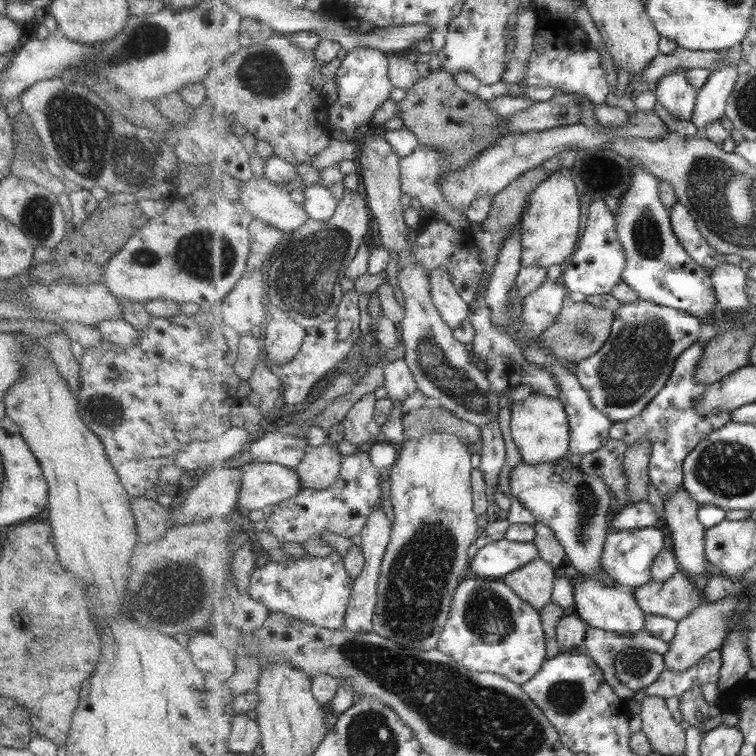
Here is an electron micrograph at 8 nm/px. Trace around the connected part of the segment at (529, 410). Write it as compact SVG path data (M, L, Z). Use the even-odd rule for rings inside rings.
M531 392L523 400L512 403L511 431L524 463L529 465L560 461L568 456L572 446L572 431L565 404L545 394Z

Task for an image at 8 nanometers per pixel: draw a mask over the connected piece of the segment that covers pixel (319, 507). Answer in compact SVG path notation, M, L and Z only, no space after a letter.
M359 451L343 458L339 479L332 488L303 488L298 496L275 506L274 511L265 518L267 528L271 528L271 534L275 534L281 544L297 542L302 545L317 538L324 541L325 534L336 534L357 541L369 516L381 505L381 474L368 452Z

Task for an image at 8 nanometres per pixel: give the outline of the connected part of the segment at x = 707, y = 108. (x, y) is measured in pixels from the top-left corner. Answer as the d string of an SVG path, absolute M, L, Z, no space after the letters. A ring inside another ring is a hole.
M723 64L713 70L705 87L699 91L692 123L701 133L706 126L725 116L727 102L740 78L739 67Z

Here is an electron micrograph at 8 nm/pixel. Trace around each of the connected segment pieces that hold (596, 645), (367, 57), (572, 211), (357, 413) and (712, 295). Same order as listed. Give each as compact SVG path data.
M591 626L587 631L584 645L587 654L604 670L605 678L613 685L617 696L626 701L632 699L636 692L619 680L616 671L617 654L625 648L636 647L665 656L671 649L670 642L656 638L649 630L639 630L635 634L619 634Z
M369 46L355 48L345 56L336 72L338 98L329 109L330 126L343 132L349 141L355 141L364 129L372 126L371 118L375 112L391 98L394 85L389 72L389 54Z
M563 168L543 180L527 200L522 218L522 266L549 268L563 264L576 253L581 232L581 200L573 170Z
M367 393L359 399L342 420L343 439L354 446L375 441L383 427L376 420L377 398L374 393Z
M631 159L630 164L633 166L633 181L620 200L616 214L620 242L627 256L623 282L643 300L684 310L697 321L710 319L713 308L719 302L710 270L697 263L681 245L672 228L670 209L661 200L657 175L645 169L645 165L637 159Z

